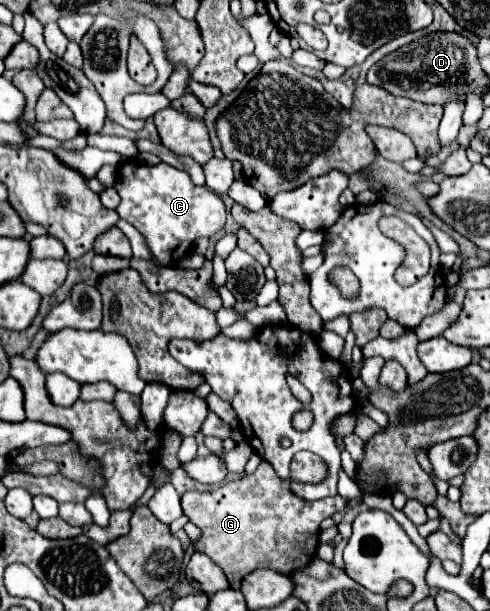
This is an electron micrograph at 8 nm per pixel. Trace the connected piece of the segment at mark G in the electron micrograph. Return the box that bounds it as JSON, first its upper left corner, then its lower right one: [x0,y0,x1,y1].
[182,460,348,590]

